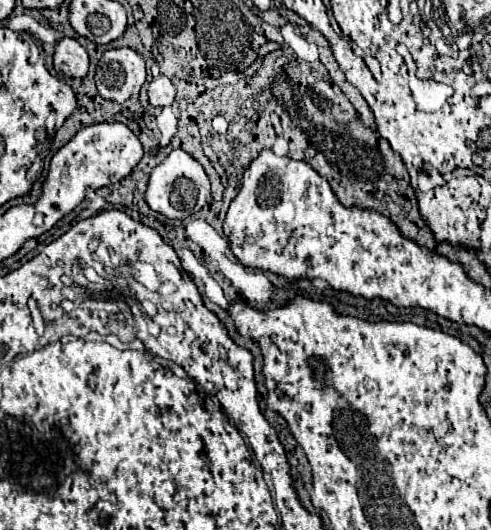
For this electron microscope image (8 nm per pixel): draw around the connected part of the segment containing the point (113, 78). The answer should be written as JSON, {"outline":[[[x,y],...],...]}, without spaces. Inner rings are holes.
{"outline":[[[113,48],[101,56],[95,82],[105,100],[127,102],[129,98],[139,98],[145,76],[145,60],[141,54],[131,48]]]}

